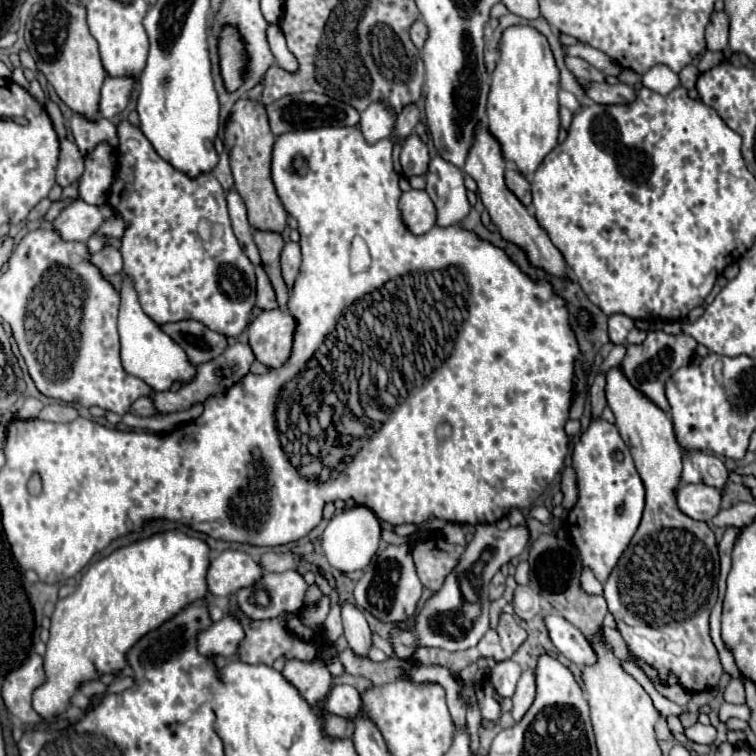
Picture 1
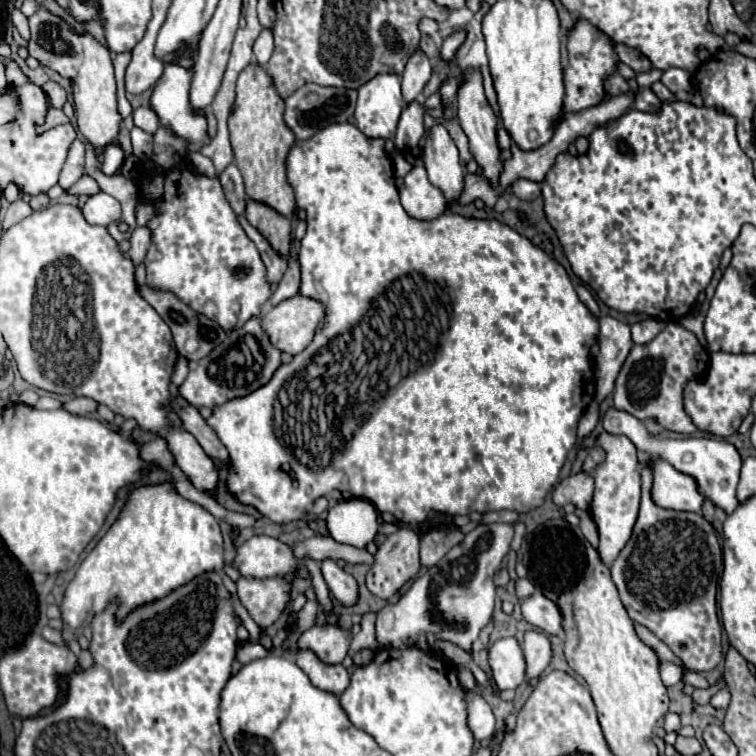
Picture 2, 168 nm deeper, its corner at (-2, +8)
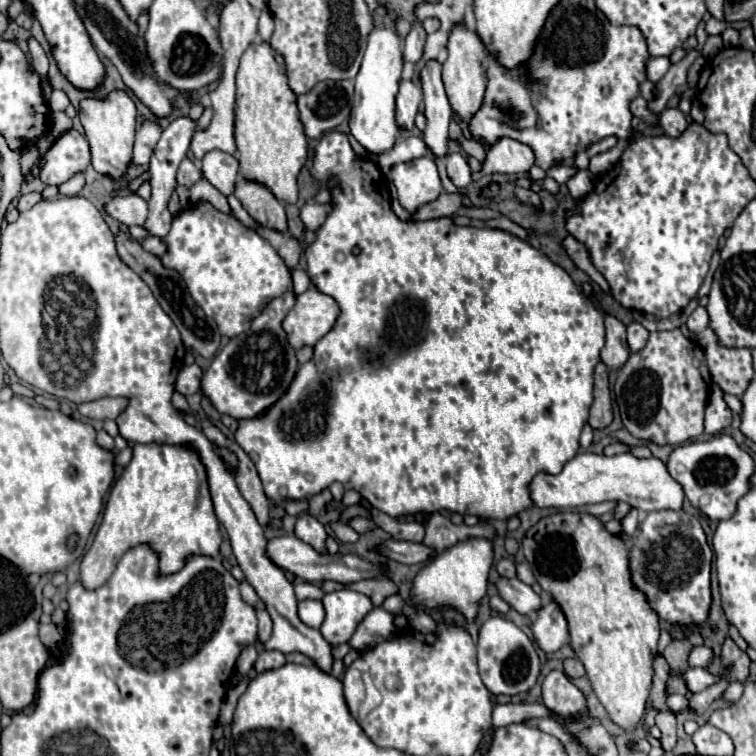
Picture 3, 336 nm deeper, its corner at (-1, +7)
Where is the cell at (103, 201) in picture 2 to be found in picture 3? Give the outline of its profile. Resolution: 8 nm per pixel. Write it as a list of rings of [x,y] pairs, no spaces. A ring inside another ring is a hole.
[[[128,194],[128,196],[116,196],[106,204],[106,210],[122,224],[122,226],[132,226],[132,224],[144,224],[148,218],[148,202],[140,198],[138,194]]]

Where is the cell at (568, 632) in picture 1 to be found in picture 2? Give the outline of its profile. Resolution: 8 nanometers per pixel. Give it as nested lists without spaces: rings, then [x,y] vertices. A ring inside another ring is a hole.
[[[535,593],[533,597],[521,601],[523,617],[541,629],[547,635],[559,635],[561,633],[561,613],[557,613],[557,605],[553,605],[551,599],[547,599],[541,593]]]

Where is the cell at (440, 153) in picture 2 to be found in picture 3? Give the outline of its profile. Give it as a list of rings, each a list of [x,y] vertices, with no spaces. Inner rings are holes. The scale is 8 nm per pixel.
[[[428,60],[420,68],[420,88],[424,96],[424,108],[426,108],[424,114],[428,118],[424,142],[436,156],[444,158],[452,106],[446,98],[446,90],[442,84],[442,64],[438,60]]]

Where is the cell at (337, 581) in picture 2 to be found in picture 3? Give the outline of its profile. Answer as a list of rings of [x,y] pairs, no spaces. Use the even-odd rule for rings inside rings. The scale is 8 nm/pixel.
[[[300,512],[298,514],[298,520],[296,520],[296,536],[300,540],[308,542],[310,546],[314,546],[316,550],[326,550],[326,546],[324,546],[326,530],[324,530],[324,526],[310,512]]]

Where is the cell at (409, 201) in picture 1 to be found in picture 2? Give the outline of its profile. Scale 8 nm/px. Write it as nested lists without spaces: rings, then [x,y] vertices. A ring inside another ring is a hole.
[[[421,165],[413,167],[405,175],[405,183],[401,187],[401,205],[411,217],[421,221],[433,221],[447,209],[443,193],[435,185],[431,185]]]

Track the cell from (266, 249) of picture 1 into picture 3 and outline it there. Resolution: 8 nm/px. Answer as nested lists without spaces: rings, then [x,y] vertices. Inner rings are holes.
[[[240,178],[236,182],[234,196],[242,202],[242,206],[246,208],[246,212],[258,224],[262,224],[266,228],[280,230],[280,232],[288,230],[284,204],[280,200],[276,200],[276,196],[264,184]]]

